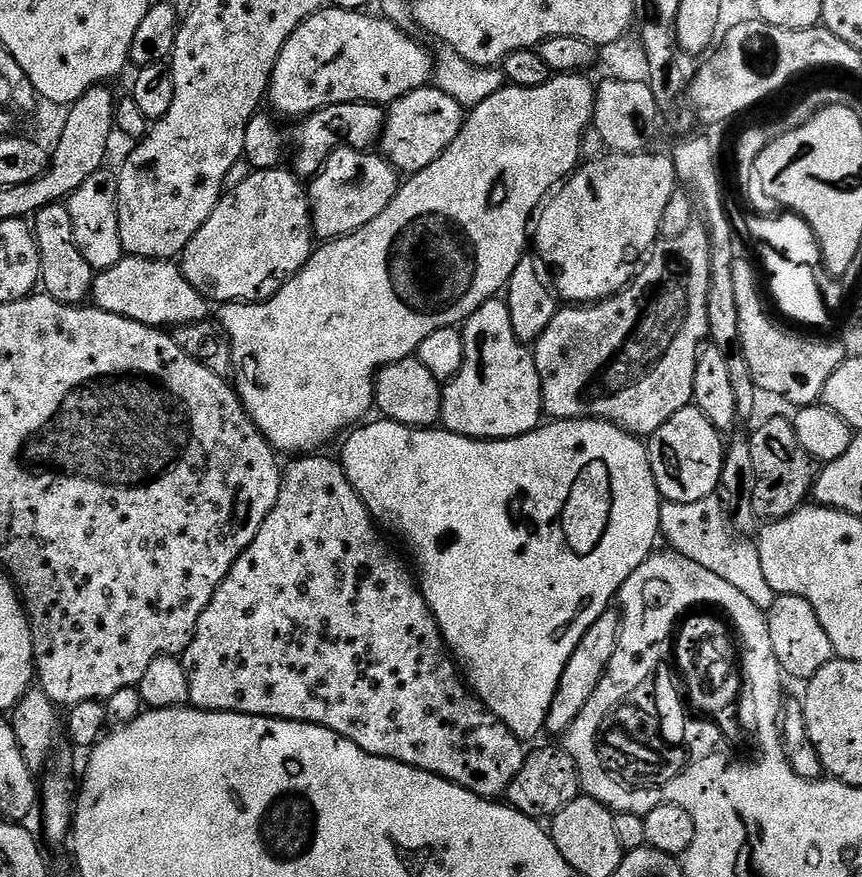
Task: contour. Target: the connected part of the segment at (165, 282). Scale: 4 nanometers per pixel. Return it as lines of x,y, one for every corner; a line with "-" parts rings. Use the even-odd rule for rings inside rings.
125,255
109,269
95,273
90,300
95,307
110,314
118,314
122,318
164,330
173,326
201,323
210,308
209,301
198,294
190,282
186,282
179,263
130,255

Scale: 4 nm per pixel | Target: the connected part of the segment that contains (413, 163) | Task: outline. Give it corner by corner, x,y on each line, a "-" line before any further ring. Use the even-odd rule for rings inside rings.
425,86
398,98
387,105
384,117
384,134
378,141
384,159
400,174
426,170
458,138
466,119
466,109
449,94
435,86

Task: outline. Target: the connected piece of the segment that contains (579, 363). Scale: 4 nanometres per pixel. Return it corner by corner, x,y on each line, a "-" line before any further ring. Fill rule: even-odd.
694,222
688,227
686,234
678,234
678,238
673,240
657,239
646,263
637,271
632,283
617,292
615,296
587,306
561,307
550,322
550,326
546,326
546,330
538,337
534,345
545,413
552,420
609,420
612,424
617,424
623,432
630,432
637,438
650,437
662,426
666,426
666,422
670,422
670,418
674,418
674,414
678,414
678,410
687,408
693,403
692,391
694,390
696,359
700,357
702,345
708,340
706,298
709,290
710,238
708,229
704,227
703,223

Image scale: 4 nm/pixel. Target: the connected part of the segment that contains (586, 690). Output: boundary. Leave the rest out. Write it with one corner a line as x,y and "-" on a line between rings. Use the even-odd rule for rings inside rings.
616,610
604,612
598,618
598,622
594,622
594,626
590,626
590,630
586,630
586,634
582,638
582,642
578,642
574,654
570,654
570,662
566,666
566,670
562,670
562,678
558,682
554,702
550,706
548,717
544,723
544,727
549,733
551,731
556,734
564,733
572,725
574,718
582,712
582,706
590,700
590,694
594,694
598,682
602,682
610,658
616,656
619,633
620,613

